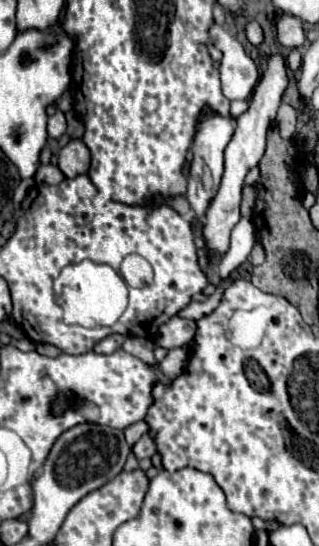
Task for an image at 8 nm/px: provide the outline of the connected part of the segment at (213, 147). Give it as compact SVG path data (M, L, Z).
M203 109L199 113L199 121L197 121L197 129L191 145L191 169L189 169L189 183L187 183L187 199L197 215L207 211L211 199L219 189L221 175L223 175L223 153L233 137L233 131L235 131L233 119L223 117L211 109Z

